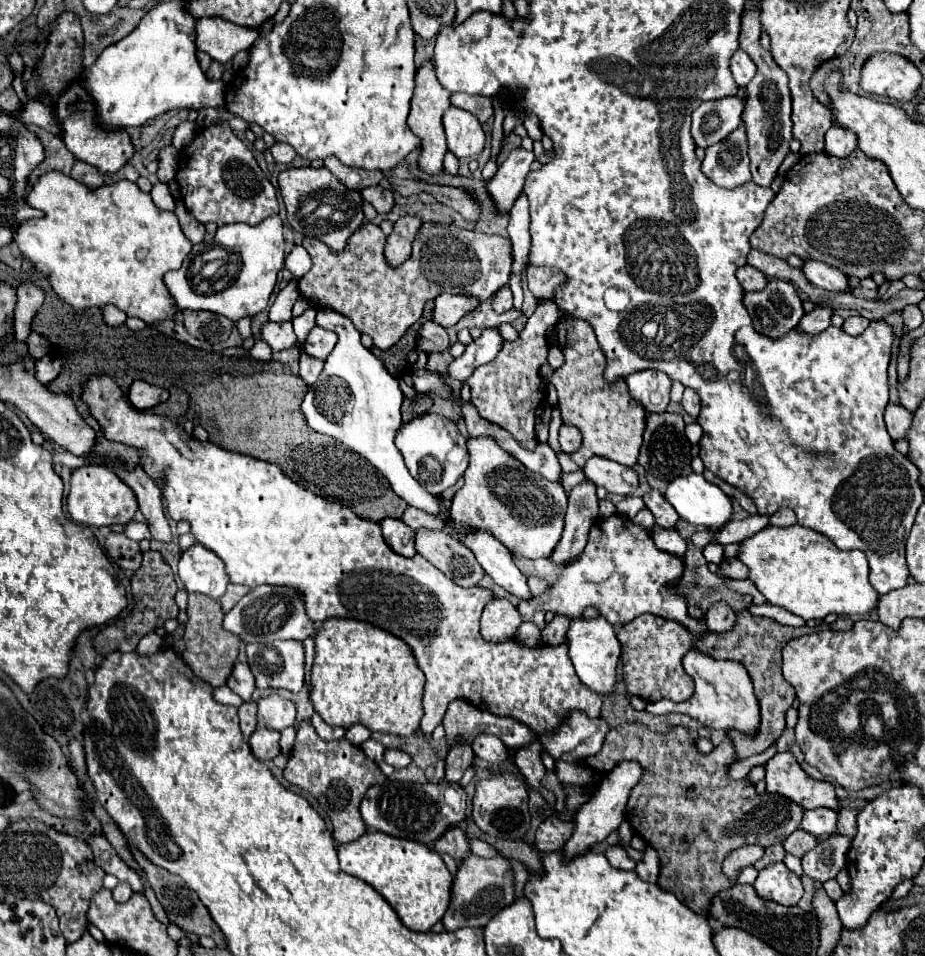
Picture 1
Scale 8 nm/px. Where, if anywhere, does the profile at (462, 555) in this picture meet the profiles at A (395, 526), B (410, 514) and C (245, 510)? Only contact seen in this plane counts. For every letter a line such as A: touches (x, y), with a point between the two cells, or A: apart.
A: touches (414, 541)
B: touches (429, 529)
C: touches (443, 573)

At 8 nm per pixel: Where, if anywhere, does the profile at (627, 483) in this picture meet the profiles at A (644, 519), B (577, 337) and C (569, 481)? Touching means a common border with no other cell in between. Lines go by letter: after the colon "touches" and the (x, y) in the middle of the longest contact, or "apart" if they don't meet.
A: apart
B: touches (611, 460)
C: touches (585, 474)

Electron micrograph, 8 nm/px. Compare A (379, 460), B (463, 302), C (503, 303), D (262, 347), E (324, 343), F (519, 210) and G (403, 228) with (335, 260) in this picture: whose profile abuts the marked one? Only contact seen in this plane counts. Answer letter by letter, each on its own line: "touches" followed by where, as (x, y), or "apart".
A: touches (341, 314)
B: touches (458, 293)
C: touches (497, 290)
D: apart
E: apart
F: touches (512, 259)
G: touches (410, 254)

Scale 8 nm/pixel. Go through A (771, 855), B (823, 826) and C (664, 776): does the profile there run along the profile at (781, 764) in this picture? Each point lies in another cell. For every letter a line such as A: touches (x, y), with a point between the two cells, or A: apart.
A: apart
B: touches (823, 808)
C: touches (787, 798)

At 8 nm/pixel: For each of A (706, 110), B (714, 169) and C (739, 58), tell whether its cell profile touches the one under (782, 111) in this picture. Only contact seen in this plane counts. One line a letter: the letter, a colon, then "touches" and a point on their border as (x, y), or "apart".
A: touches (743, 111)
B: touches (747, 149)
C: touches (753, 62)

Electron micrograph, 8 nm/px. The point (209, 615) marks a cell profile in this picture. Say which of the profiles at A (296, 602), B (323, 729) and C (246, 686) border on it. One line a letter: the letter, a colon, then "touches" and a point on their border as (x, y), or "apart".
A: touches (227, 630)
B: apart
C: touches (230, 672)

